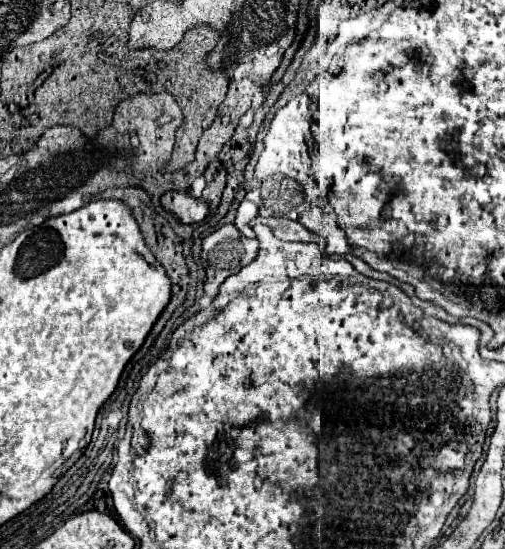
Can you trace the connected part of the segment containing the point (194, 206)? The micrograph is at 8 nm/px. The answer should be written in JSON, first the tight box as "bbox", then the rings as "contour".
{"bbox":[161,191,209,225],"contour":[[[169,191],[169,193],[161,195],[161,207],[167,213],[175,215],[175,219],[185,223],[185,225],[201,223],[207,217],[207,213],[209,213],[207,203],[203,203],[201,199],[193,199],[189,195],[189,191],[185,191],[185,193]]]}

